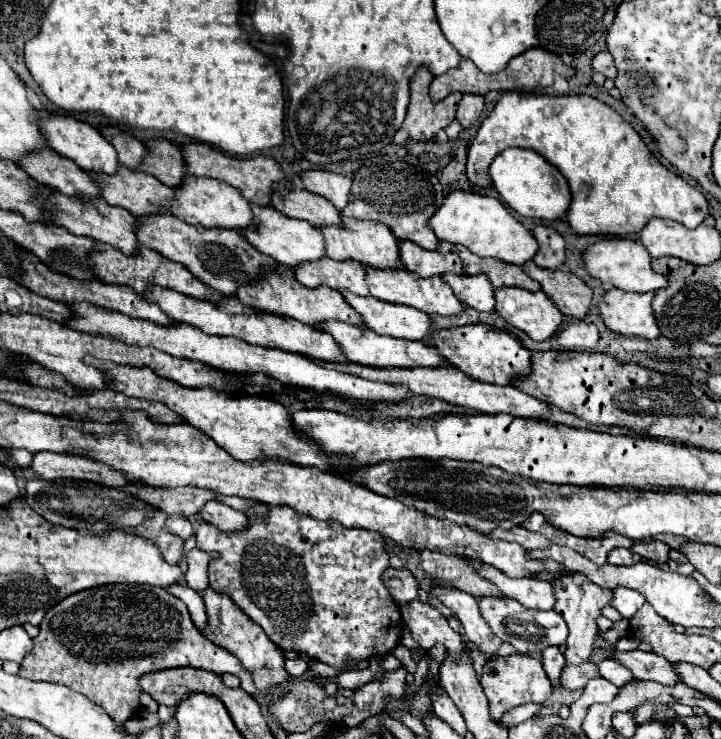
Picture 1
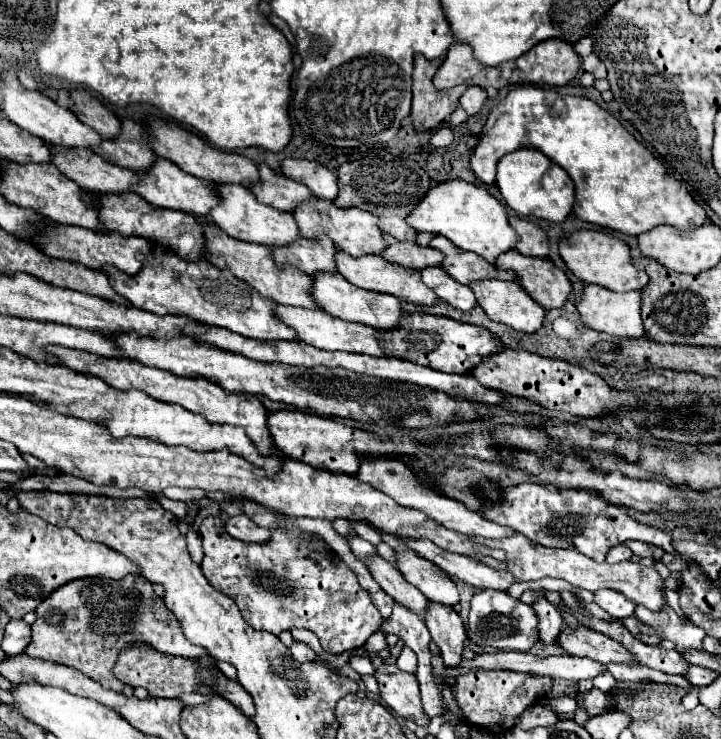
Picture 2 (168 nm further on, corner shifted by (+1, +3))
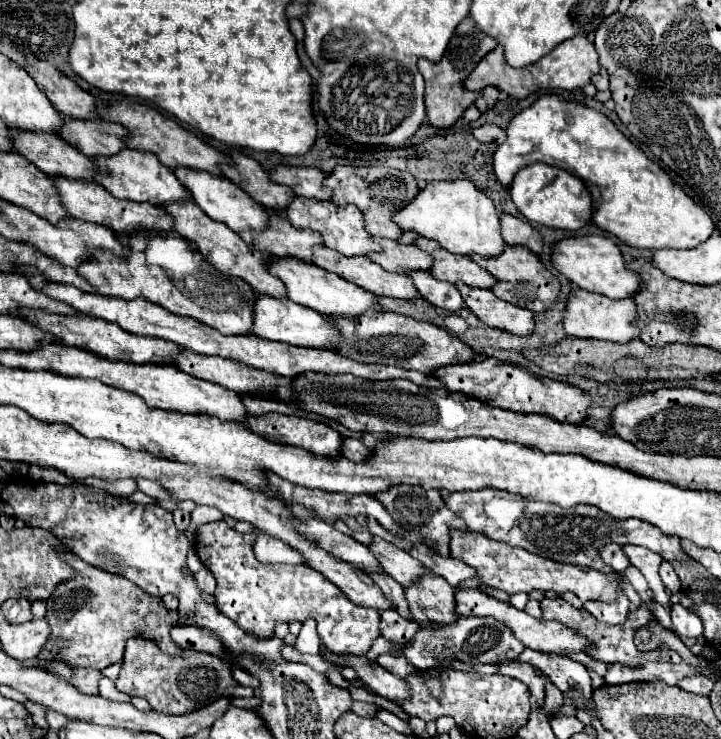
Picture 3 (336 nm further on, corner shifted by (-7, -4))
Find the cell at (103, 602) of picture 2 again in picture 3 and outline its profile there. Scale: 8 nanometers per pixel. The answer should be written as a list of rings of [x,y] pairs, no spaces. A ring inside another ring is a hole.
[[[58,553],[70,567],[74,569],[74,579],[66,579],[54,589],[54,595],[48,599],[48,623],[52,627],[52,637],[64,635],[66,645],[60,651],[60,659],[72,667],[92,667],[104,669],[112,663],[118,663],[124,653],[124,645],[130,637],[146,637],[156,641],[164,653],[180,655],[182,647],[178,647],[170,639],[170,627],[174,625],[176,617],[168,611],[162,603],[162,597],[150,595],[142,591],[138,585],[122,579],[120,575],[106,573],[96,569],[76,555]]]

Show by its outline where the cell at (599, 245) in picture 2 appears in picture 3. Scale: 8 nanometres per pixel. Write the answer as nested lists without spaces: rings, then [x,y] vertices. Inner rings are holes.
[[[584,235],[584,237],[568,237],[554,243],[552,265],[560,271],[574,287],[586,289],[592,293],[602,293],[610,299],[632,297],[638,291],[640,279],[634,271],[624,265],[620,249],[612,243],[612,239],[602,235]]]

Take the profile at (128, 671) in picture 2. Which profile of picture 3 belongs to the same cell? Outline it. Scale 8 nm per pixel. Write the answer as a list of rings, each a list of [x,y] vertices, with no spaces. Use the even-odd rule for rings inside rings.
[[[132,637],[126,643],[122,669],[116,679],[118,691],[130,697],[142,697],[150,703],[154,711],[166,715],[184,715],[192,713],[208,703],[216,701],[216,697],[250,697],[254,695],[252,687],[240,685],[232,677],[234,665],[226,659],[220,659],[210,653],[186,649],[182,655],[166,655],[156,647],[154,641],[144,637]]]

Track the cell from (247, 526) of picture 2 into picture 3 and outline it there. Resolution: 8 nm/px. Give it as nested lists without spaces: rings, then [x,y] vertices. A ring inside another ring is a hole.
[[[258,533],[254,543],[254,553],[260,563],[288,563],[288,565],[308,565],[302,553],[280,539],[274,539],[266,533]]]

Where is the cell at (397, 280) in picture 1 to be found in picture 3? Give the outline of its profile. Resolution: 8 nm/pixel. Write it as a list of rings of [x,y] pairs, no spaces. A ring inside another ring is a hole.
[[[314,247],[314,265],[340,275],[342,279],[358,285],[364,291],[370,291],[374,295],[386,295],[396,299],[412,301],[416,297],[416,289],[408,275],[390,273],[384,271],[380,265],[372,263],[370,259],[356,255],[356,257],[344,257],[338,251],[322,247]]]

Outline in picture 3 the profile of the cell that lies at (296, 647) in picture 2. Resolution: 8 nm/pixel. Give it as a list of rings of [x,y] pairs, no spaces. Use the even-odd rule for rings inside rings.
[[[312,619],[302,625],[302,631],[298,635],[298,641],[296,641],[294,649],[298,653],[318,653],[320,651],[320,639],[318,639],[316,625],[312,623]]]

